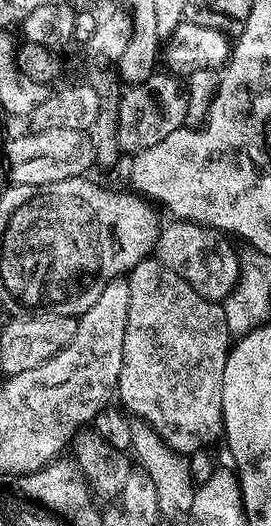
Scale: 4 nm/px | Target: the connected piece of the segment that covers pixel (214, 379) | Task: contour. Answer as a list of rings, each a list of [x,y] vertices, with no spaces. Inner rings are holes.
[[[151,255],[143,257],[133,266],[129,271],[127,282],[129,283],[129,315],[125,323],[125,347],[123,348],[123,362],[117,390],[117,397],[120,397],[118,400],[121,402],[122,408],[132,418],[151,425],[153,431],[160,436],[164,443],[178,453],[190,455],[199,449],[214,446],[214,441],[223,437],[223,380],[225,379],[227,353],[233,344],[233,334],[229,331],[229,323],[225,323],[225,311],[222,304],[197,295],[197,291],[193,291],[193,287],[189,287],[189,283],[185,283],[185,279],[181,279],[181,275],[169,271],[169,267],[165,267]]]

